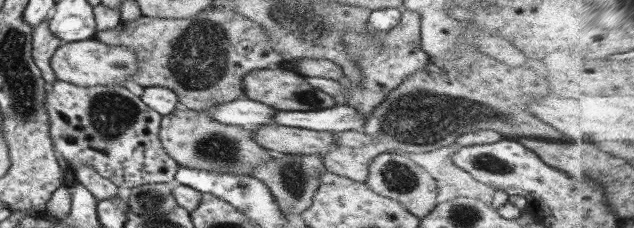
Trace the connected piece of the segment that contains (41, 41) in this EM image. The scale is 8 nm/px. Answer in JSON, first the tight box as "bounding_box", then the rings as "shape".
{"bounding_box":[31,18,63,91],"shape":[[[47,18],[32,30],[31,57],[38,67],[45,83],[44,89],[49,91],[50,85],[56,80],[55,74],[49,65],[53,52],[63,43],[47,27]]]}

